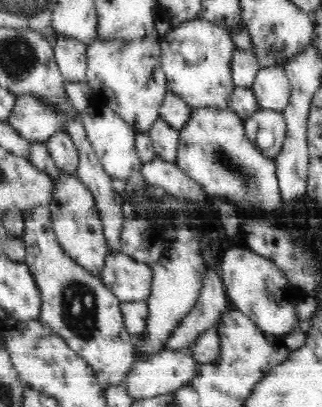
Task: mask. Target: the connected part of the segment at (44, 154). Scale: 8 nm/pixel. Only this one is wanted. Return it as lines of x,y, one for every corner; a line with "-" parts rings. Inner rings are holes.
32,143
30,156
27,157
38,170
58,179
58,188
54,192
54,204
50,206
52,226
58,237
62,250
90,274
101,276
102,267
108,254
108,245
103,233
103,224
100,220
95,198
87,186
80,182
75,175
65,173
57,168
56,163
50,157
44,143

